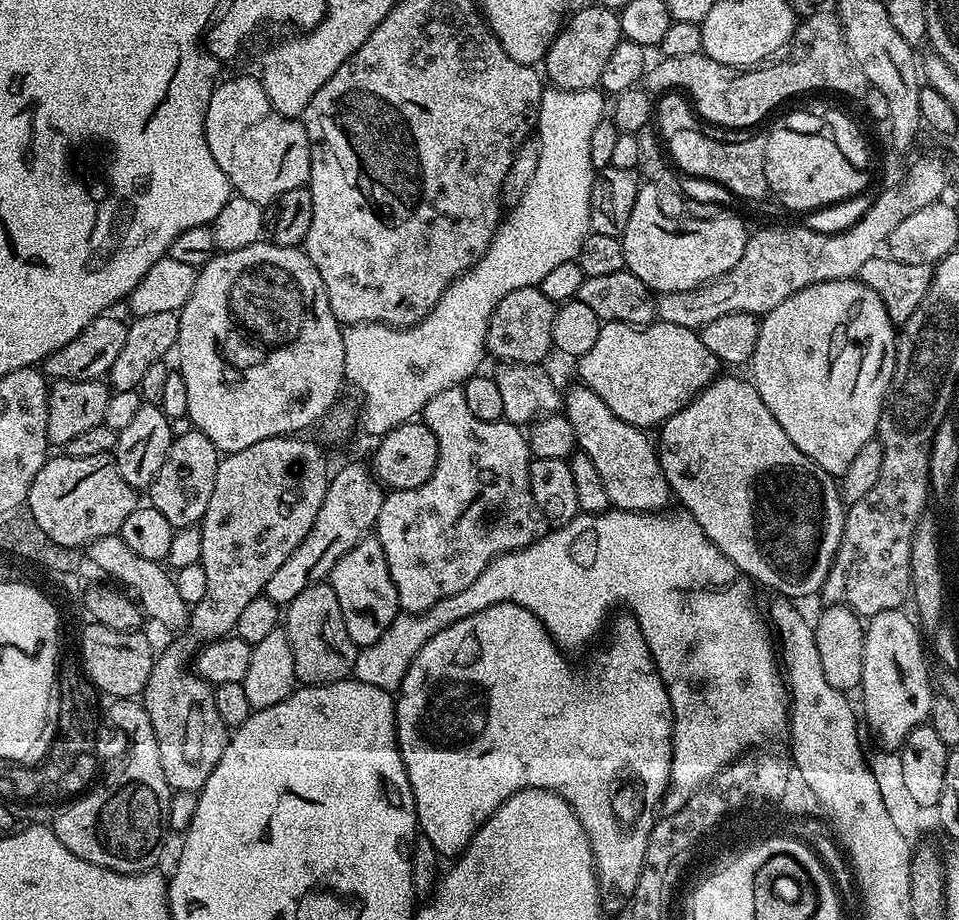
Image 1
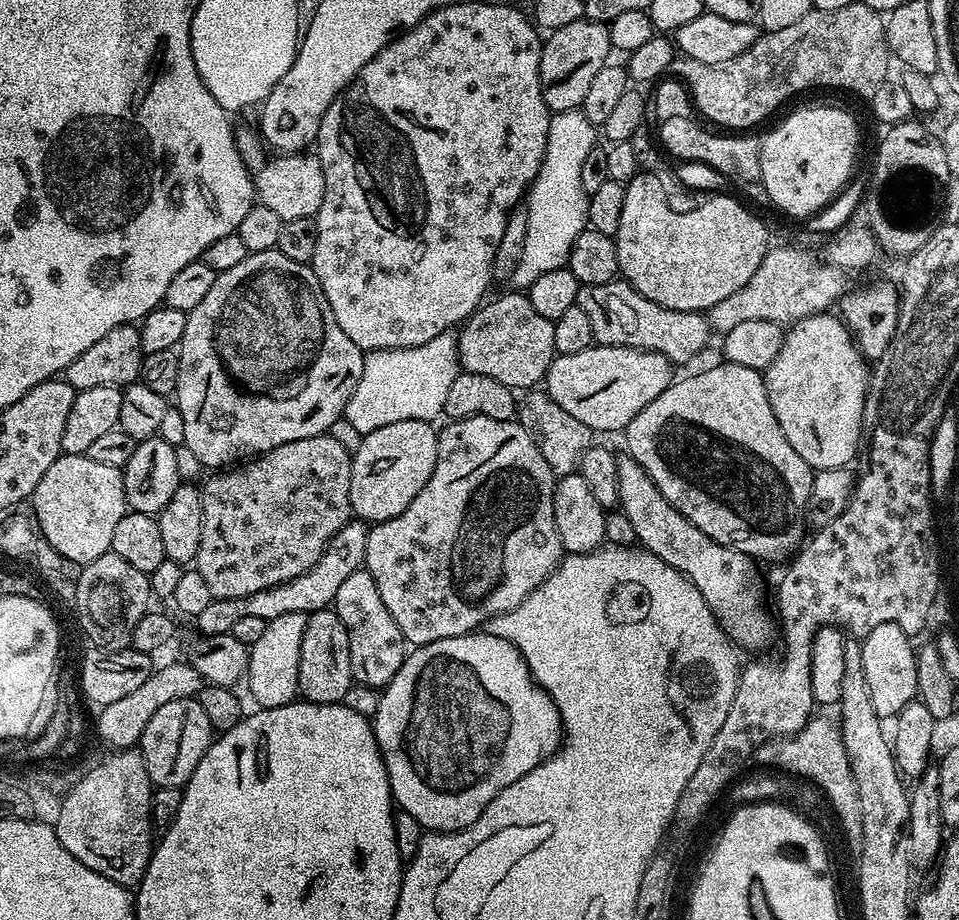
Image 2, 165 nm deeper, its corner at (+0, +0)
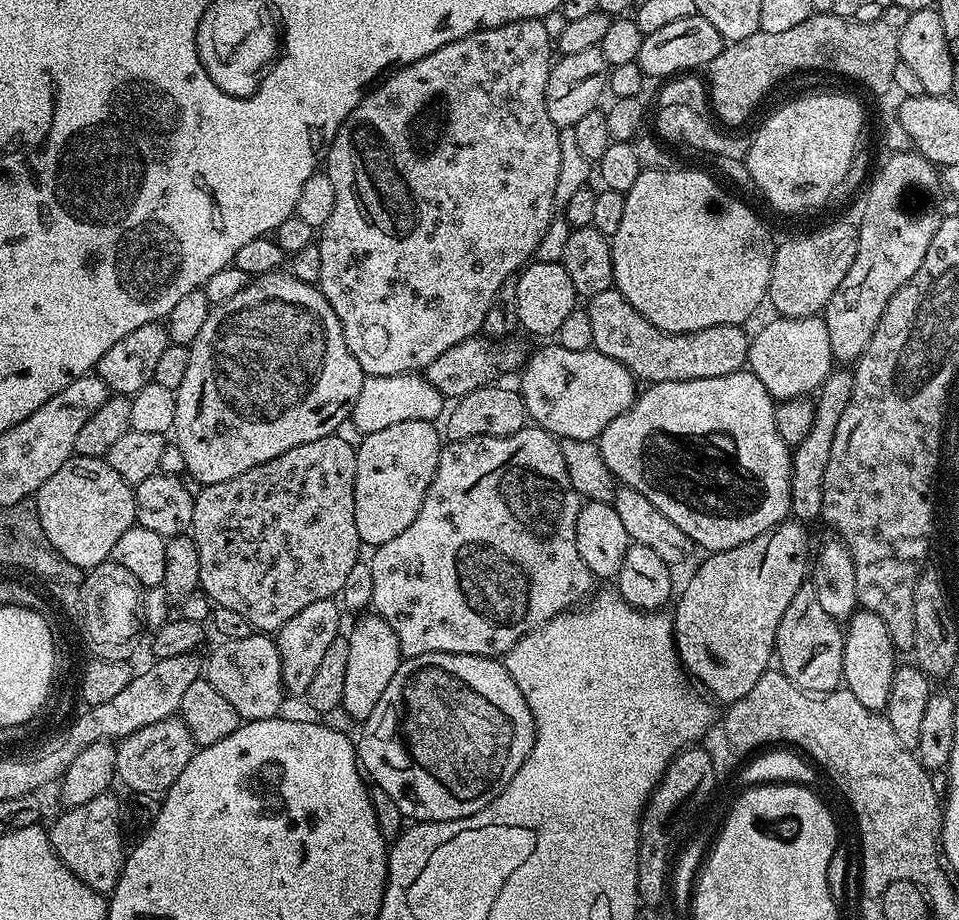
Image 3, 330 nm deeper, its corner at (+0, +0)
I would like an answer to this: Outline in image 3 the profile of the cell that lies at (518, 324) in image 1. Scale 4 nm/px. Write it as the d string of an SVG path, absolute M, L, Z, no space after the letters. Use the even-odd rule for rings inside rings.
M477 334L463 340L458 346L450 346L450 350L438 354L438 358L434 358L434 362L430 362L427 366L426 379L441 396L459 398L470 394L470 390L485 387L489 382L495 381L492 380L495 376L500 376L503 372L515 373L525 360L526 352L524 354L524 348L516 338L489 338Z

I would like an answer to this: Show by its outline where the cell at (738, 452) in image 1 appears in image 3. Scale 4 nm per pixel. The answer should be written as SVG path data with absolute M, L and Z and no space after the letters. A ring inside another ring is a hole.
M741 370L734 374L722 374L722 378L698 378L686 382L662 382L661 384L648 384L647 387L637 395L636 401L614 422L602 430L598 437L600 453L606 462L606 466L616 477L621 485L632 487L644 494L672 522L689 537L693 545L708 548L709 553L725 552L731 548L742 546L742 542L750 542L763 532L771 532L777 524L784 523L792 506L792 454L790 446L778 434L776 425L776 404L772 395L758 382L758 378L751 370Z

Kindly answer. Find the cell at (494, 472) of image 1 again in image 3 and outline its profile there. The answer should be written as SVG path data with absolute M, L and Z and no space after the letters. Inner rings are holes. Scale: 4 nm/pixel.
M526 426L509 436L479 436L478 438L453 440L441 447L436 473L428 488L426 498L418 510L418 518L414 518L414 522L410 522L410 526L406 526L406 530L402 530L398 538L390 538L390 542L379 545L373 551L376 553L370 557L372 566L371 607L375 615L390 622L390 630L398 634L401 657L453 652L454 654L500 658L528 632L541 628L546 621L553 620L559 612L567 612L593 595L594 577L586 566L586 562L582 562L582 554L578 554L578 542L576 541L576 527L582 497L574 490L570 482L570 474L566 474L566 458L562 458L560 445L561 441L546 429Z

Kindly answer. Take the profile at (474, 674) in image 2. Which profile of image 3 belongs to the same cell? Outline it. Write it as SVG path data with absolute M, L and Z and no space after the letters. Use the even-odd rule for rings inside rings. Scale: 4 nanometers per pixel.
M435 652L401 659L378 706L359 725L359 736L355 745L361 769L375 787L394 798L409 821L446 822L473 816L506 790L534 746L536 723L522 690L499 659Z

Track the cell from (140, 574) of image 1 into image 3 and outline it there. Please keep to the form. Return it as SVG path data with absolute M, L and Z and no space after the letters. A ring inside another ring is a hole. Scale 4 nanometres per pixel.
M254 632L248 638L230 639L217 645L209 660L206 660L205 679L234 706L245 721L268 720L279 715L286 693L281 682L281 655L275 641L265 633Z

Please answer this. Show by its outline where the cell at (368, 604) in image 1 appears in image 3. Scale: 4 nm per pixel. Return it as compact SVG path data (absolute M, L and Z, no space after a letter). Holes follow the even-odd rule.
M369 614L364 616L352 628L352 633L346 636L348 653L346 654L346 686L342 694L342 707L351 714L352 719L363 722L378 706L378 698L390 686L390 678L398 670L400 661L400 643L398 634L390 630L390 622L386 622L381 616Z

